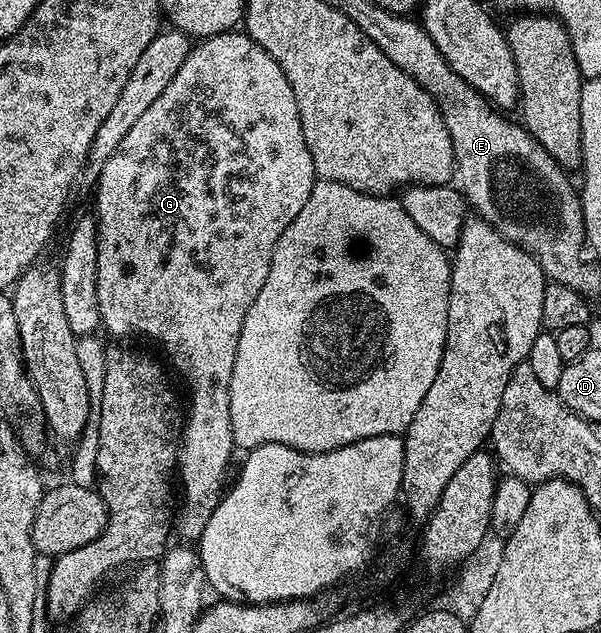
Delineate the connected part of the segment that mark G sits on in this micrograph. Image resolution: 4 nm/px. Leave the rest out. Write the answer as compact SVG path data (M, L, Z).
M230 30L221 32L218 36L206 36L200 42L194 43L190 47L187 58L183 58L183 64L179 66L179 72L175 74L175 78L171 78L171 82L167 82L167 90L163 90L163 94L159 94L159 98L155 98L155 102L151 102L151 106L147 106L147 111L139 117L139 122L135 122L135 126L131 126L131 130L127 130L127 138L123 138L123 142L119 142L119 150L115 150L115 154L111 154L111 158L107 158L107 162L101 171L101 177L97 179L95 185L95 191L97 191L95 217L98 230L98 308L101 315L100 327L104 331L109 331L113 336L146 336L147 339L154 340L165 351L166 358L173 363L174 370L185 379L185 384L189 387L189 417L185 420L185 429L182 432L180 429L179 432L177 466L175 469L176 475L179 477L179 484L181 480L181 492L179 488L181 508L179 504L179 511L175 516L175 532L176 535L178 532L185 539L182 541L200 541L203 530L207 530L207 522L211 522L211 514L215 510L215 506L222 498L223 489L226 487L225 471L229 468L229 459L232 458L233 452L235 453L233 431L231 430L231 412L229 410L229 391L231 390L231 370L235 370L235 354L239 350L239 334L243 330L243 318L247 314L247 310L251 310L251 302L255 302L255 298L259 298L259 290L263 290L263 282L267 282L267 274L271 270L273 248L279 242L281 235L287 230L287 226L291 226L291 222L297 217L299 210L303 210L303 206L307 206L307 198L311 194L317 179L317 171L311 162L311 150L307 150L307 142L303 138L303 126L299 122L299 110L295 102L295 94L291 90L291 82L287 82L279 62L275 62L275 58L271 58L271 54L267 54L267 50L263 50L263 46L256 44L249 37L248 32L244 30Z

